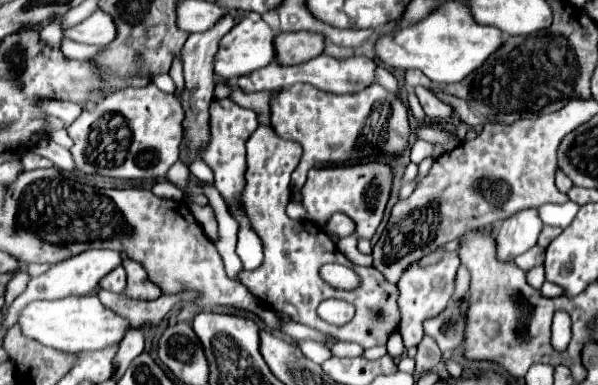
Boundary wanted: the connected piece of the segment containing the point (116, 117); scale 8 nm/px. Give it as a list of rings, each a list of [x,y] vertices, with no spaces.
[[[154,84],[144,88],[122,88],[96,104],[92,110],[84,110],[76,122],[68,126],[68,134],[74,140],[70,154],[76,170],[84,174],[100,174],[124,180],[164,180],[170,164],[178,160],[178,144],[182,138],[184,110],[174,94],[158,90]]]

